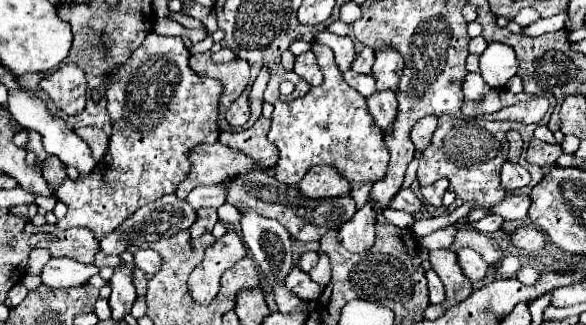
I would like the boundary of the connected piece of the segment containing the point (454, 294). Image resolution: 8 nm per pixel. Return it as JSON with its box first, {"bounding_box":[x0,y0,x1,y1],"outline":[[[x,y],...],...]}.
{"bounding_box":[428,249,472,309],"outline":[[[450,249],[430,251],[428,261],[432,263],[432,269],[438,273],[438,277],[444,283],[444,289],[446,289],[446,301],[442,303],[444,309],[470,297],[472,281],[462,273],[454,251],[450,251]]]}

